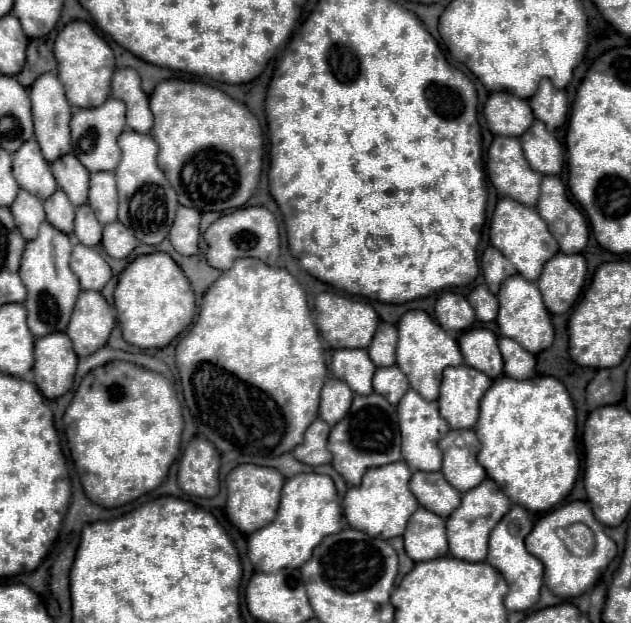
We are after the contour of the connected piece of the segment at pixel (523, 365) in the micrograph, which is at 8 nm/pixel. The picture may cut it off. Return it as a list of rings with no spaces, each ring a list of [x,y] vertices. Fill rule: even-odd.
[[[500,338],[498,340],[502,356],[504,356],[504,374],[516,380],[530,378],[536,366],[536,356],[526,352],[518,342],[512,338]]]

